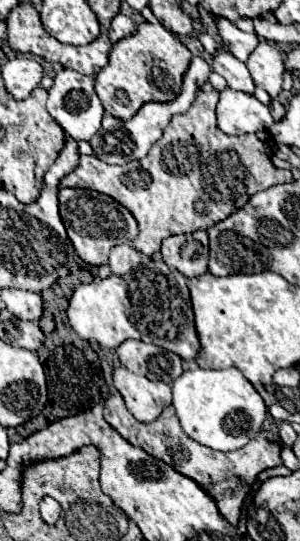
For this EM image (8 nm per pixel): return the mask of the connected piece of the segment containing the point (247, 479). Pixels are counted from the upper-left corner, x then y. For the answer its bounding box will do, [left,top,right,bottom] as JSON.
[104,395,282,525]

